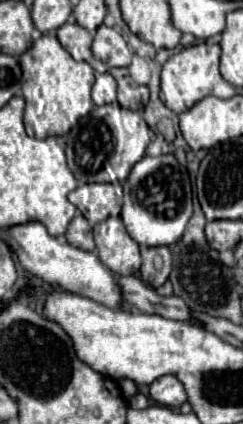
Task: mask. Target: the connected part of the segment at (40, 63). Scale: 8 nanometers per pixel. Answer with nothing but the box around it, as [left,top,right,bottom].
[20,34,94,136]

